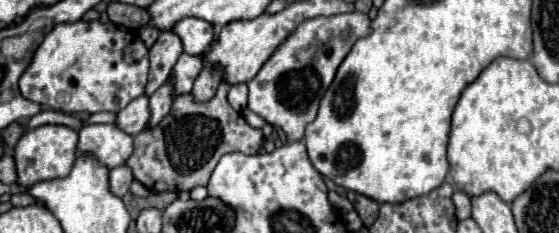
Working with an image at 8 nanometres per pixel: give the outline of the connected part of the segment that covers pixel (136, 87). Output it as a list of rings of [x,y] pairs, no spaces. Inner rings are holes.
[[[72,22],[72,24],[56,24],[52,32],[38,46],[32,64],[20,78],[22,96],[48,106],[52,110],[62,110],[68,114],[94,114],[94,112],[120,112],[130,104],[130,100],[144,94],[148,82],[148,48],[140,40],[136,30],[128,30],[122,24],[114,22]]]

